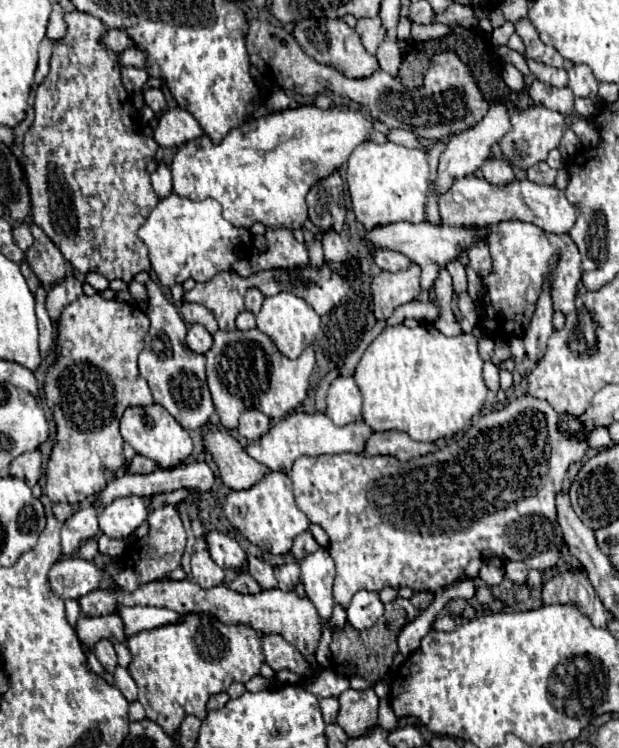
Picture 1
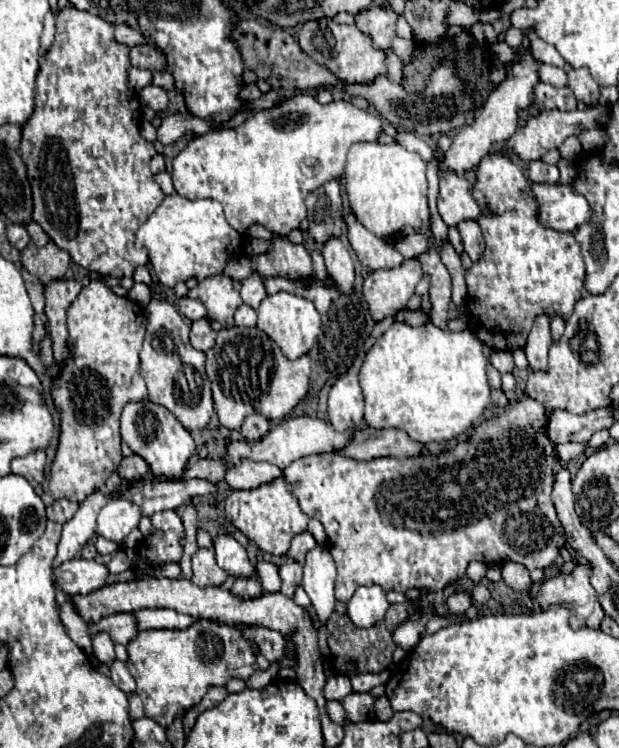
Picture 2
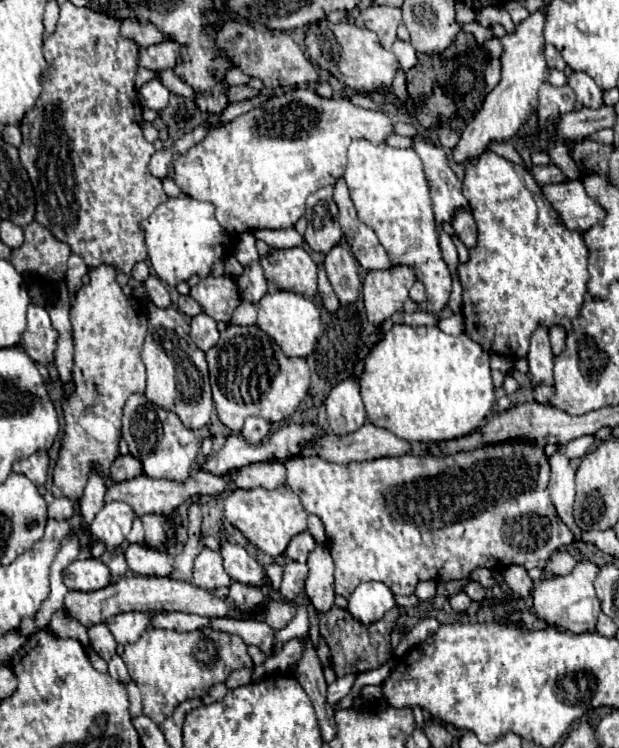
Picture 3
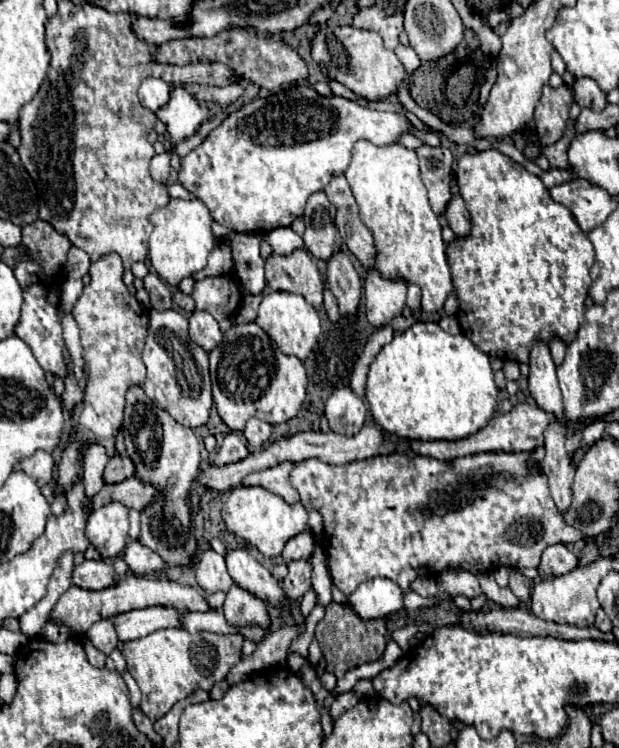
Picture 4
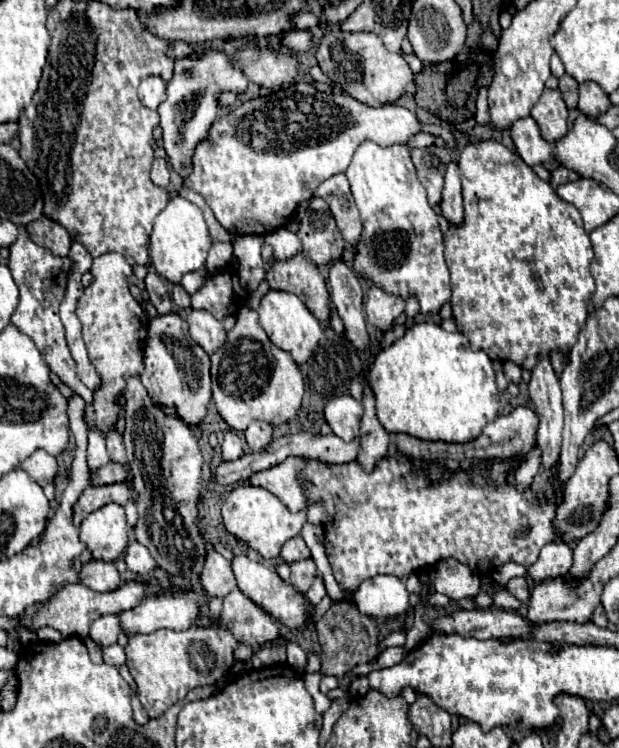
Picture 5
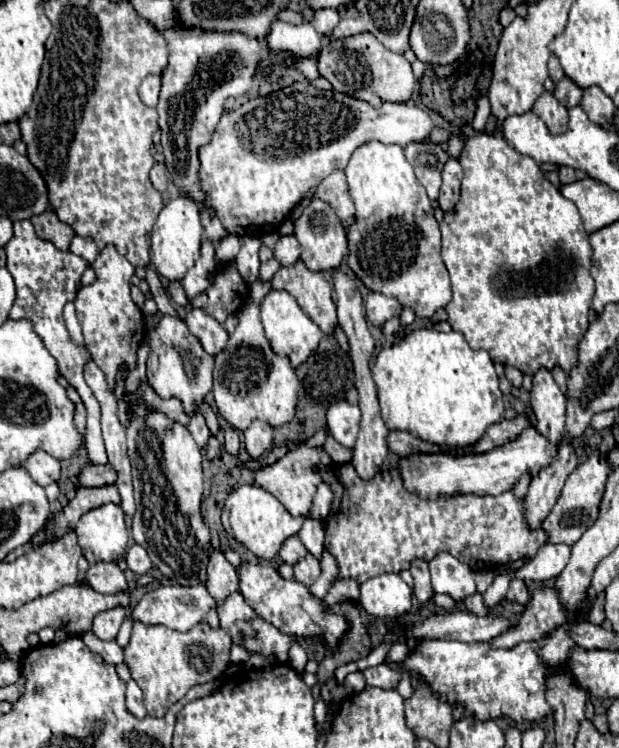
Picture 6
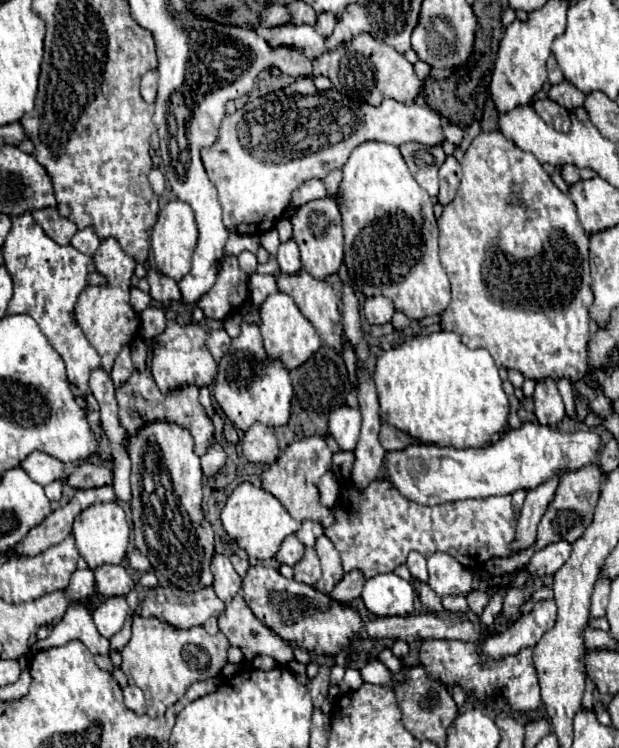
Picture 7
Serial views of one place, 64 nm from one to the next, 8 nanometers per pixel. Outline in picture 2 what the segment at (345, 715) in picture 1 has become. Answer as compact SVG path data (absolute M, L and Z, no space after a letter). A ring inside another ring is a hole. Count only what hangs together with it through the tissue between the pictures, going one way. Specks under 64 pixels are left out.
M352 692L342 700L342 704L344 704L348 720L352 720L352 722L360 722L360 720L374 716L374 698L368 692L364 692L364 694Z

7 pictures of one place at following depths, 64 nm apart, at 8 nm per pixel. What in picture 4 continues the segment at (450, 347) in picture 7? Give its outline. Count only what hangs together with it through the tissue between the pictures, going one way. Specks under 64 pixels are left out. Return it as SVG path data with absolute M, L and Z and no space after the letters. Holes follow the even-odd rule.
M414 322L406 332L394 334L394 340L386 344L370 364L366 398L374 422L388 434L408 440L460 440L476 434L490 422L496 412L498 388L494 384L490 358L464 334L452 336L434 322Z

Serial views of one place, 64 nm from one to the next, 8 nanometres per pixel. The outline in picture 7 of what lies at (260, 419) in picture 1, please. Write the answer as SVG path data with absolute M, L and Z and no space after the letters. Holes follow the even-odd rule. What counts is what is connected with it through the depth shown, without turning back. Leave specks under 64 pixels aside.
M260 422L252 424L252 428L244 436L242 452L248 462L272 466L280 456L280 448L278 448L278 440L276 440L274 430L270 426L260 424Z

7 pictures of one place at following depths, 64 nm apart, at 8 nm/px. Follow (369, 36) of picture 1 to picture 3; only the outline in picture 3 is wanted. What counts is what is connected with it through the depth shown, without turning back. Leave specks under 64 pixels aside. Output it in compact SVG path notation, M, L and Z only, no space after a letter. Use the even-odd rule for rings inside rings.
M374 6L368 10L362 10L360 16L354 20L356 26L368 28L380 36L380 42L384 48L392 48L396 40L396 30L402 22L402 10L396 6Z

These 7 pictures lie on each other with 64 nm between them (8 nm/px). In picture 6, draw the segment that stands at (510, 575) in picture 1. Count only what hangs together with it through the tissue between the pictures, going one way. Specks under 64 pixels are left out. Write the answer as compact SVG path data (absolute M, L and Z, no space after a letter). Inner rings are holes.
M512 580L510 582L506 600L508 602L518 602L518 604L526 604L530 600L530 594L528 594L528 590L526 590L526 586L524 586L522 580Z

